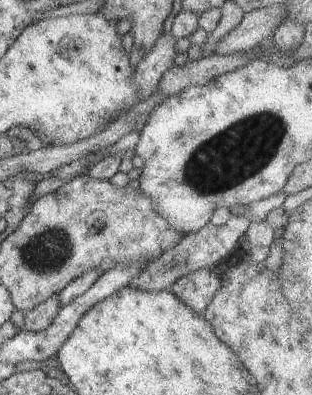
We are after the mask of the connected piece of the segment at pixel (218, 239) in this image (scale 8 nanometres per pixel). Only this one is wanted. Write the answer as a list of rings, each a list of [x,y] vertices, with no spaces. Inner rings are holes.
[[[247,211],[244,216],[231,215],[230,219],[222,225],[215,226],[208,223],[202,226],[202,229],[199,229],[196,233],[184,236],[174,247],[163,251],[162,255],[155,257],[136,279],[131,280],[128,286],[152,292],[169,290],[172,283],[187,273],[192,273],[202,268],[218,269],[224,260],[239,247],[238,241],[240,241],[240,237],[244,237],[251,222]]]

